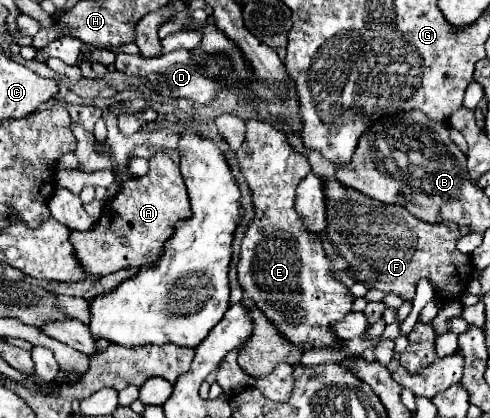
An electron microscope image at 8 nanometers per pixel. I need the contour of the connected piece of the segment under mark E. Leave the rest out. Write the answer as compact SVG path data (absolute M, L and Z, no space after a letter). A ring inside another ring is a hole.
M260 120L246 122L246 140L242 148L236 152L236 158L252 190L252 198L256 206L254 222L248 226L248 232L242 240L242 252L240 252L240 262L238 262L240 286L292 344L304 350L326 348L326 346L336 348L338 340L330 332L330 324L342 320L350 312L352 298L348 296L348 290L336 278L332 278L330 258L322 250L322 240L320 240L322 236L306 232L302 218L294 210L296 186L310 172L308 160L292 152L288 138L282 130L276 130L274 126L260 122Z

